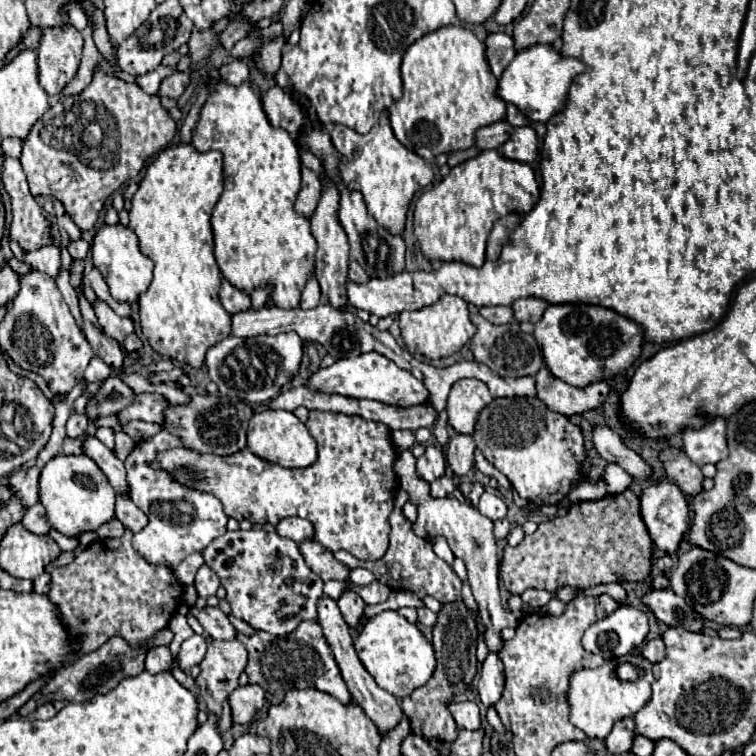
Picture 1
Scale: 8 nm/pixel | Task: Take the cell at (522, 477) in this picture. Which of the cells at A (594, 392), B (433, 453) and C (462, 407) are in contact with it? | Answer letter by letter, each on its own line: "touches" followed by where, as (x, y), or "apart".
A: touches (549, 408)
B: apart
C: touches (479, 414)

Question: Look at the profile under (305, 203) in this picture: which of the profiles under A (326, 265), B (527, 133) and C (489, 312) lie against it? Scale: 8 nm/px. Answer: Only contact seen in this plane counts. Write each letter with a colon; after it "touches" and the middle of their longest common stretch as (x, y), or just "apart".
A: touches (317, 204)
B: apart
C: apart

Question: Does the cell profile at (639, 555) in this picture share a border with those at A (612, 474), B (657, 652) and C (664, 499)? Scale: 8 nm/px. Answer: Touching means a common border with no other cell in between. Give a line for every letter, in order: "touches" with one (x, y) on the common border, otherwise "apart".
A: touches (617, 493)
B: apart
C: touches (645, 522)

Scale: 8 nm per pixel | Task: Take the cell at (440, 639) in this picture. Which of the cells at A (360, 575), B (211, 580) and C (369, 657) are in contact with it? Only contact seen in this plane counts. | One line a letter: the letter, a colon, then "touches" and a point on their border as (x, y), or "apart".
A: apart
B: apart
C: touches (430, 677)

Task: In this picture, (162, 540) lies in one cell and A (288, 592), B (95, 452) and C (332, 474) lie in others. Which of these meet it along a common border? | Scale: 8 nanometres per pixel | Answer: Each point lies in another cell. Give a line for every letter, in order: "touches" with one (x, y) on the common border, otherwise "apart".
A: touches (213, 540)
B: touches (127, 478)
C: touches (185, 484)

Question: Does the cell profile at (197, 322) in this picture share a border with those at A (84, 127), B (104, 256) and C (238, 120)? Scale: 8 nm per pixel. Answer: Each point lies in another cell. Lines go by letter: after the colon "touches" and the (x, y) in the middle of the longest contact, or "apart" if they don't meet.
A: touches (160, 151)
B: touches (143, 255)
C: touches (215, 202)

